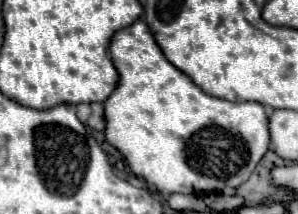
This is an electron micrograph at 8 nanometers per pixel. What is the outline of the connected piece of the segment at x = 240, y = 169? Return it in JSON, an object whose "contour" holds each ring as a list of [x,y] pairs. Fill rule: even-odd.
{"contour":[[[143,18],[119,30],[111,40],[109,52],[119,72],[119,84],[105,100],[105,136],[125,156],[137,178],[143,178],[149,188],[157,188],[161,196],[175,192],[205,196],[209,192],[239,188],[243,182],[247,182],[271,146],[269,116],[263,104],[229,102],[205,94],[187,74],[183,74],[165,58]]]}

